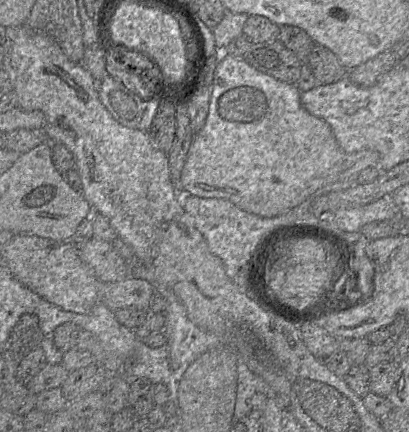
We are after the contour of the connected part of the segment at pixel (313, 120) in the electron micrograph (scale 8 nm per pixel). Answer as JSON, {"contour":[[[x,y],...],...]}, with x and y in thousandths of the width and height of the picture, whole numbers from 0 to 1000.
{"contour":[[[533,113],[533,148],[523,169],[511,262],[499,294],[477,310],[467,331],[440,412],[440,438],[489,458],[553,461],[582,481],[638,502],[660,505],[697,495],[729,479],[756,458],[797,449],[826,438],[846,438],[870,421],[873,405],[897,387],[924,384],[927,359],[919,350],[892,345],[866,354],[844,354],[826,336],[814,303],[792,278],[760,266],[736,238],[736,213],[724,197],[707,197],[643,171],[597,137],[579,137]]]}

